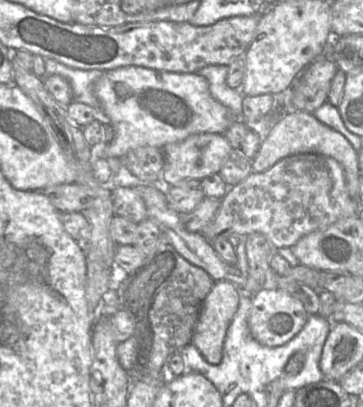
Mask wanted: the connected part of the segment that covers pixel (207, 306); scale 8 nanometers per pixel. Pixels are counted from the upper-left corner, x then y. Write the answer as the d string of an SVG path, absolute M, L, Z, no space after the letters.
M219 280L214 282L202 302L191 344L197 347L203 358L210 364L219 364L221 362L225 336L238 309L240 293L241 290L233 283Z

